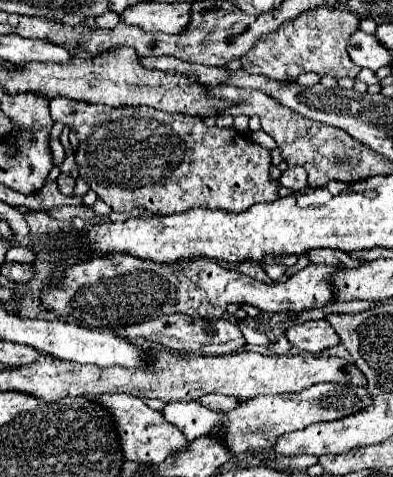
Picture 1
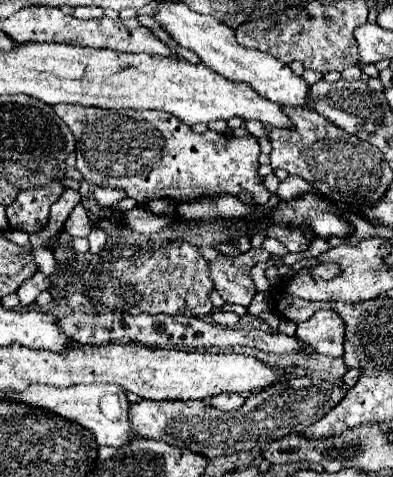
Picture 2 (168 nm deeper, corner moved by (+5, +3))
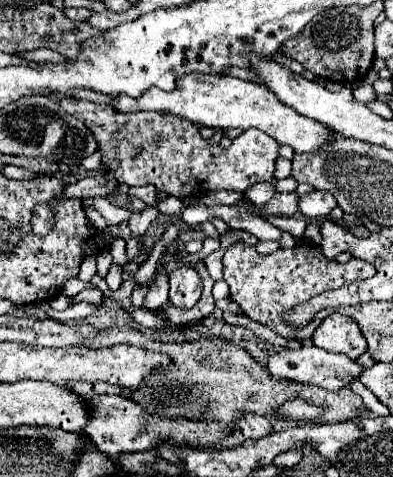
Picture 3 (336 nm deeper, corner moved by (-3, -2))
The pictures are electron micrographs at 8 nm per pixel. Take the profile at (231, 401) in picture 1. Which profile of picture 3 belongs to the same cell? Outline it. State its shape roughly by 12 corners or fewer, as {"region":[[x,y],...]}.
{"region":[[252,411],[238,413],[238,429],[246,439],[272,431],[266,417]]}

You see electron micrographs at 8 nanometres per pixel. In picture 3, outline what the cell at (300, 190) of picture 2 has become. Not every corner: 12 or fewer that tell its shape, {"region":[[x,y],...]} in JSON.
{"region":[[324,191],[298,197],[308,219],[328,217],[336,199]]}

